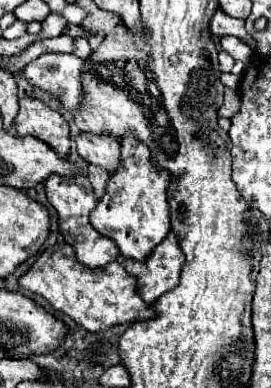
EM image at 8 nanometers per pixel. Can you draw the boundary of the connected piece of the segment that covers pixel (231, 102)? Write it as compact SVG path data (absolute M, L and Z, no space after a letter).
M226 88L226 92L224 92L224 104L220 106L218 114L226 116L226 118L232 118L232 116L238 114L238 110L240 110L240 92L232 90L232 88Z

